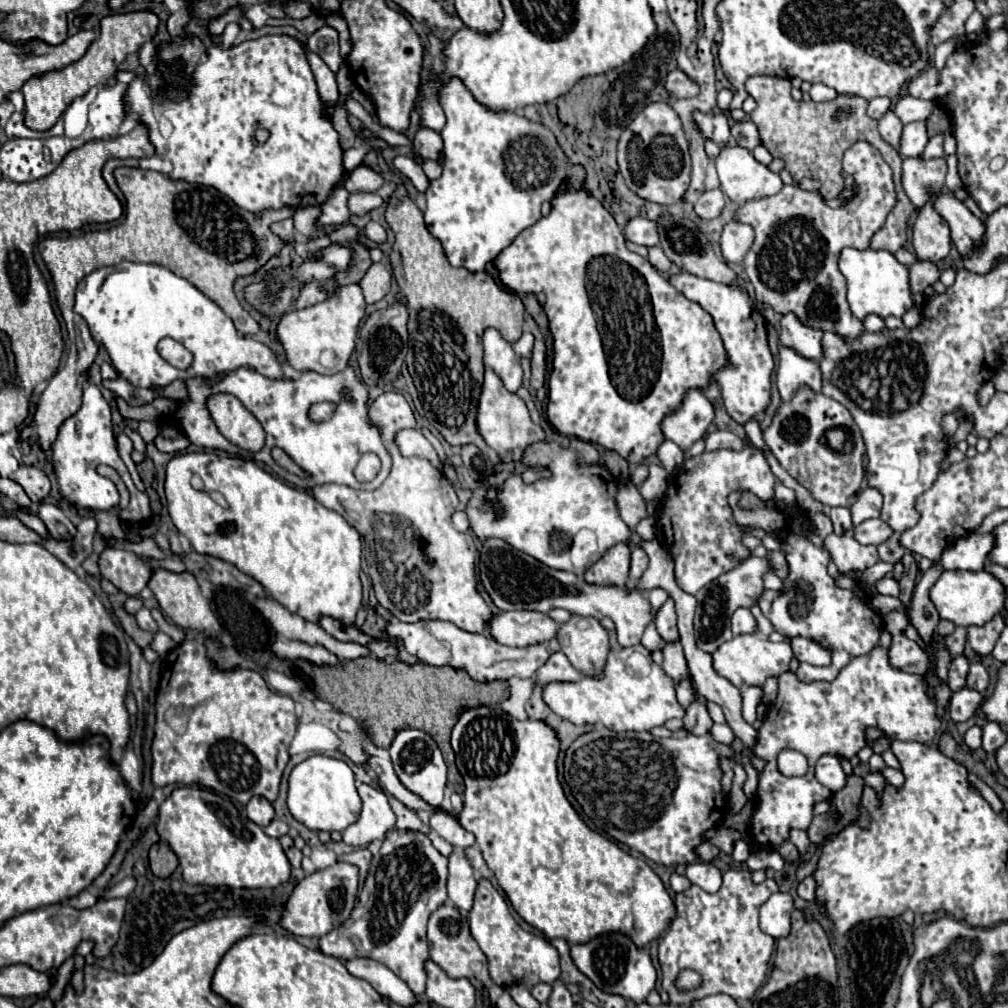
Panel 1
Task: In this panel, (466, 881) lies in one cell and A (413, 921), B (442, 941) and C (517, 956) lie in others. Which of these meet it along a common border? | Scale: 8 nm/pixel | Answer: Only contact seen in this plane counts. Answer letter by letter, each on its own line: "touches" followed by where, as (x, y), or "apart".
A: touches (446, 880)
B: touches (455, 907)
C: touches (473, 895)

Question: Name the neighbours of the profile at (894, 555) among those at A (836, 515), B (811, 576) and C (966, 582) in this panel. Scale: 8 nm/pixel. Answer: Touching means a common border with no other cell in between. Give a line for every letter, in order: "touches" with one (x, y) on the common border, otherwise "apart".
A: apart
B: apart
C: apart

